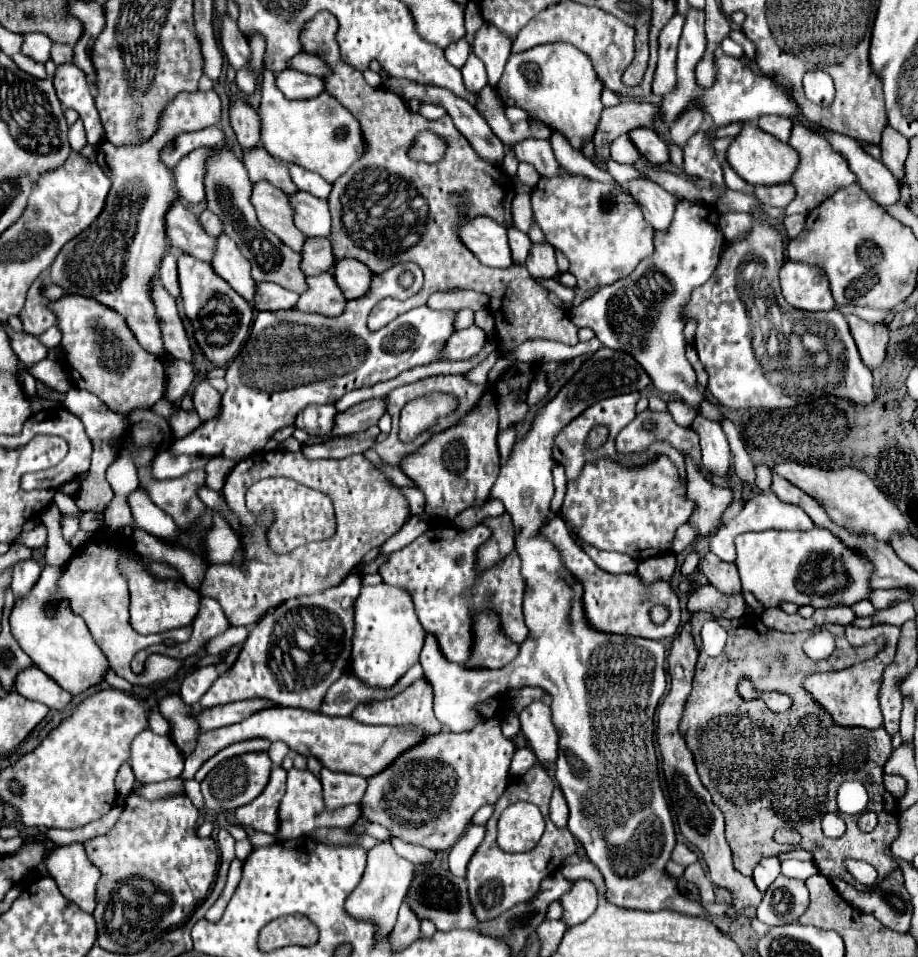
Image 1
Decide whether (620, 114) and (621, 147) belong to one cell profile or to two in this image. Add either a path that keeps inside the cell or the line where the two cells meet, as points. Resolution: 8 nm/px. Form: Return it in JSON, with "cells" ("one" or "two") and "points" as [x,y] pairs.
{"cells":"two","points":[[610,158],[611,143],[615,141],[617,137],[629,134]]}

